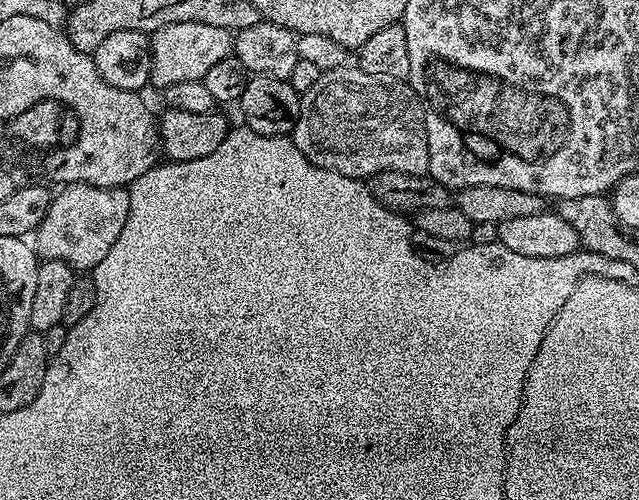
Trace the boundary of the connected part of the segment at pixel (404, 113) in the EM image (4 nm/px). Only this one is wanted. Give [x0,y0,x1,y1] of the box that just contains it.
[291,65,429,181]

